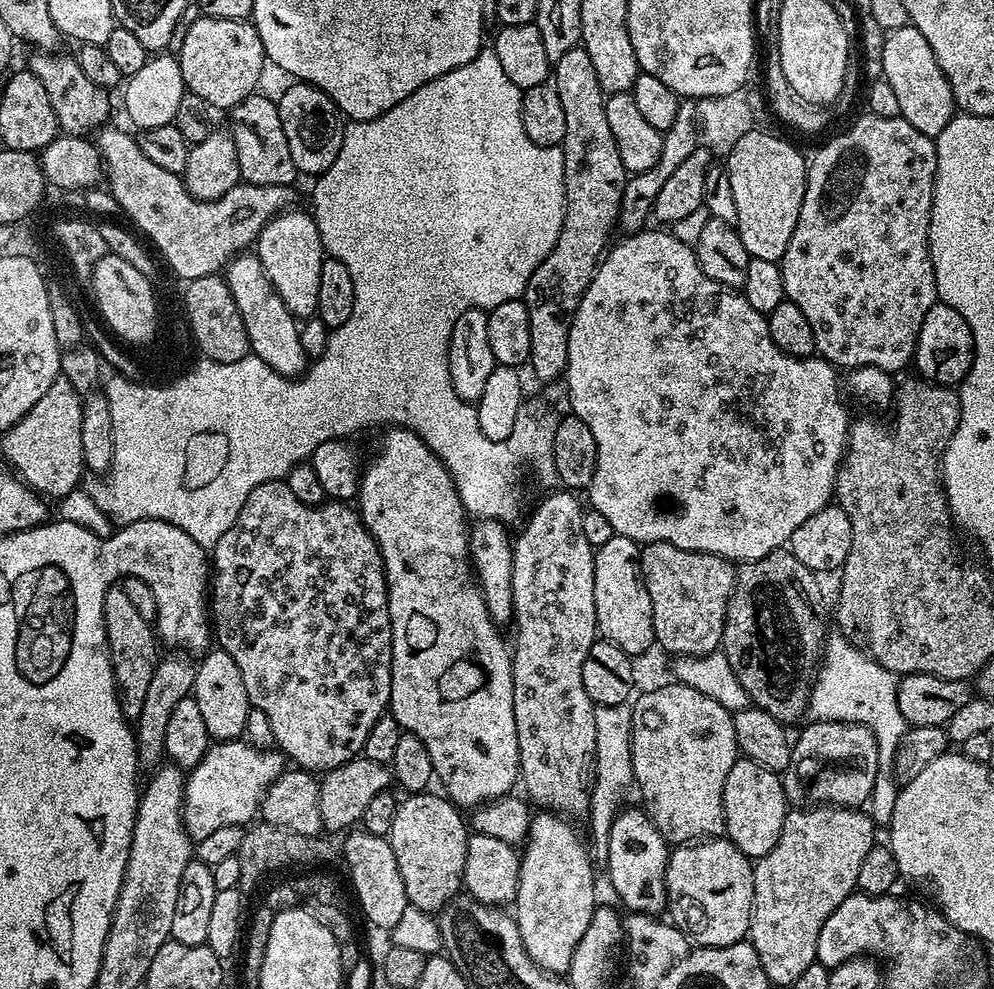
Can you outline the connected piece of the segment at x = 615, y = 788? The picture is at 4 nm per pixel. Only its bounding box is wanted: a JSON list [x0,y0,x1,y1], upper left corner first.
[586,704,632,861]

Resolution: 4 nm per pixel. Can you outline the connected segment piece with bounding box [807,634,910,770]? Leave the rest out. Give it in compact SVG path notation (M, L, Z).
M829 635L824 645L822 659L814 677L812 693L808 696L807 715L813 721L833 720L834 722L842 722L843 724L861 724L870 729L878 742L878 758L880 759L881 769L891 769L898 742L902 742L905 732L910 727L898 710L898 694L896 693L898 683L897 673L883 668L878 661L868 655L863 647L855 648L848 641L851 639L847 635L835 635Z

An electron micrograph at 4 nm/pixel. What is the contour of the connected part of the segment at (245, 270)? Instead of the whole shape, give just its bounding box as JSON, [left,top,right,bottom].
[226,254,310,377]

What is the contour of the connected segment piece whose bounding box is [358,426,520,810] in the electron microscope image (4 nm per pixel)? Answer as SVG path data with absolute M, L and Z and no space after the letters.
M392 426L387 429L384 441L380 444L380 453L363 469L358 489L358 511L366 530L376 539L382 554L384 577L388 583L388 609L392 619L392 689L390 690L390 715L397 720L401 729L418 738L426 745L430 762L434 762L435 779L445 788L447 799L464 810L471 810L479 805L509 795L517 787L520 774L520 755L518 754L518 734L514 726L514 678L512 677L512 654L509 645L500 637L501 629L490 618L486 610L484 595L474 575L474 569L468 550L470 524L466 519L464 504L458 498L458 490L446 470L446 466L409 428Z

